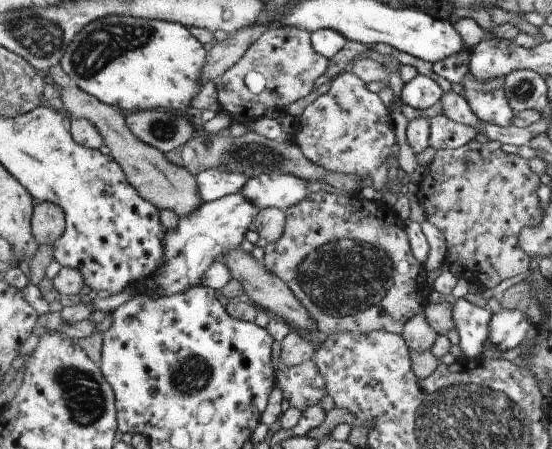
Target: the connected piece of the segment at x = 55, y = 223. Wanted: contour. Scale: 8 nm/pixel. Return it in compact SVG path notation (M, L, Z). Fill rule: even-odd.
M40 202L33 215L33 234L39 245L54 244L65 234L67 213L58 204Z

